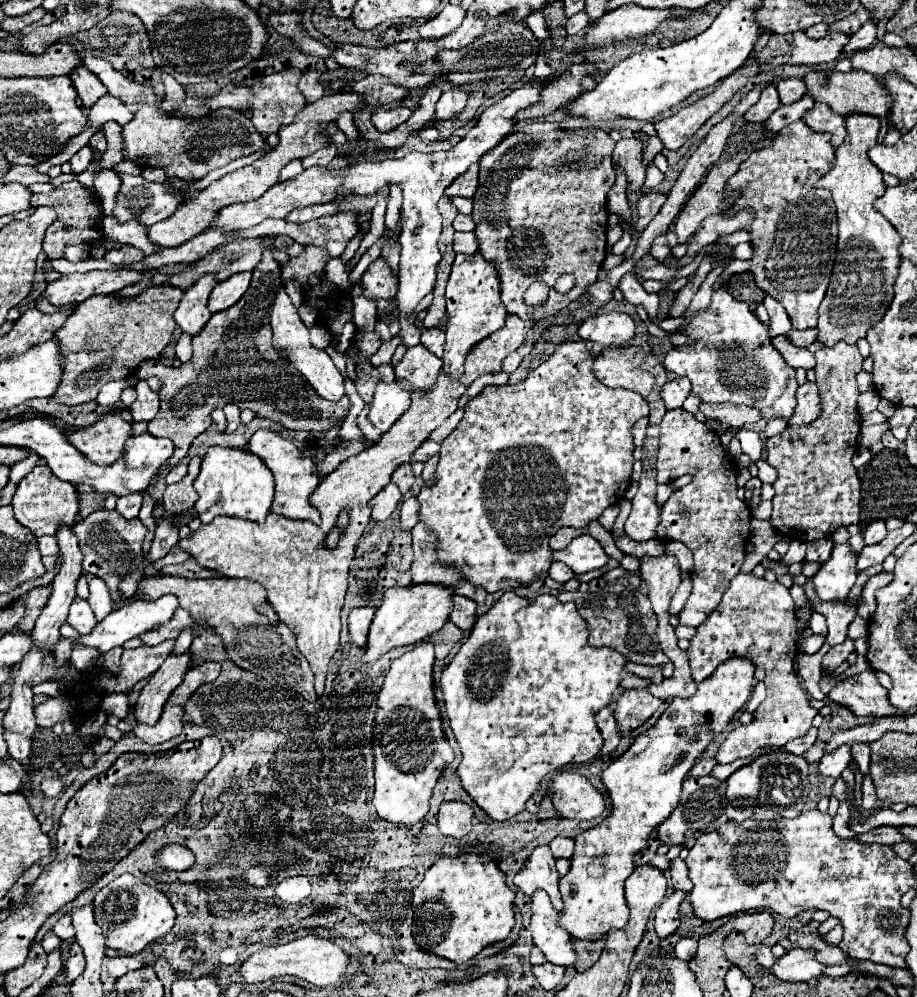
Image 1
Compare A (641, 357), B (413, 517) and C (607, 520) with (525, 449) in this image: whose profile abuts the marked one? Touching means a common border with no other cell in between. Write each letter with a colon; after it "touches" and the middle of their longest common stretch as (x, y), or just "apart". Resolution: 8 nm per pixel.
A: touches (619, 387)
B: touches (419, 509)
C: touches (606, 508)

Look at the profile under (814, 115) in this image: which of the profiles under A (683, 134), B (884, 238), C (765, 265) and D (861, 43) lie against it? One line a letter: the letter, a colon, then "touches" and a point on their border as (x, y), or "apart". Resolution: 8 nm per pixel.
A: apart
B: touches (846, 133)
C: touches (820, 131)
D: apart

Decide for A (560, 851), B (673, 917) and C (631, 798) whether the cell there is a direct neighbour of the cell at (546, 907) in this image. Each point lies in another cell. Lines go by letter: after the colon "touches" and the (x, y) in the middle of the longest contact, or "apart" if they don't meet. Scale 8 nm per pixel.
A: apart
B: apart
C: touches (563, 927)

